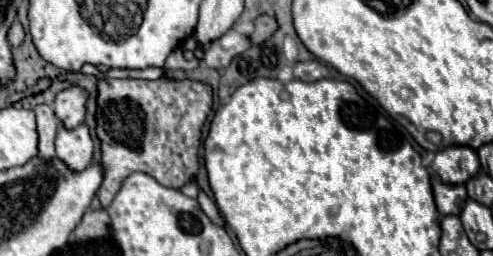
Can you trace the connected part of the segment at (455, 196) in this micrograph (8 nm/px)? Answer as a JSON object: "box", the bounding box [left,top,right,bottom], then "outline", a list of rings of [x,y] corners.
{"box":[432,177,468,215],"outline":[[[434,177],[432,181],[434,189],[434,201],[440,211],[440,215],[460,215],[460,209],[464,209],[464,201],[468,199],[464,185],[444,185],[440,179]]]}

